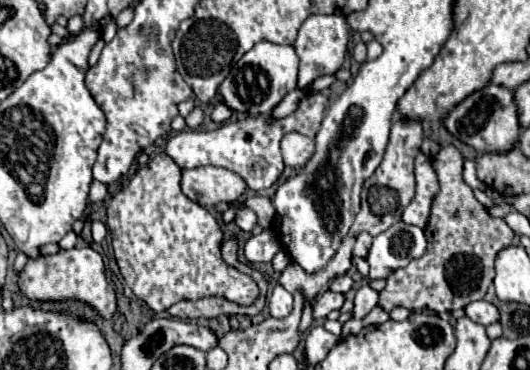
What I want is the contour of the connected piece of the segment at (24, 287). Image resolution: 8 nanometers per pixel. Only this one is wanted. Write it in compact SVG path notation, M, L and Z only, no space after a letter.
M74 247L60 249L54 255L40 255L36 259L28 259L26 267L18 275L20 291L30 299L40 301L64 301L64 299L80 299L92 305L102 317L112 317L116 313L116 295L114 289L106 281L102 257L92 247Z

